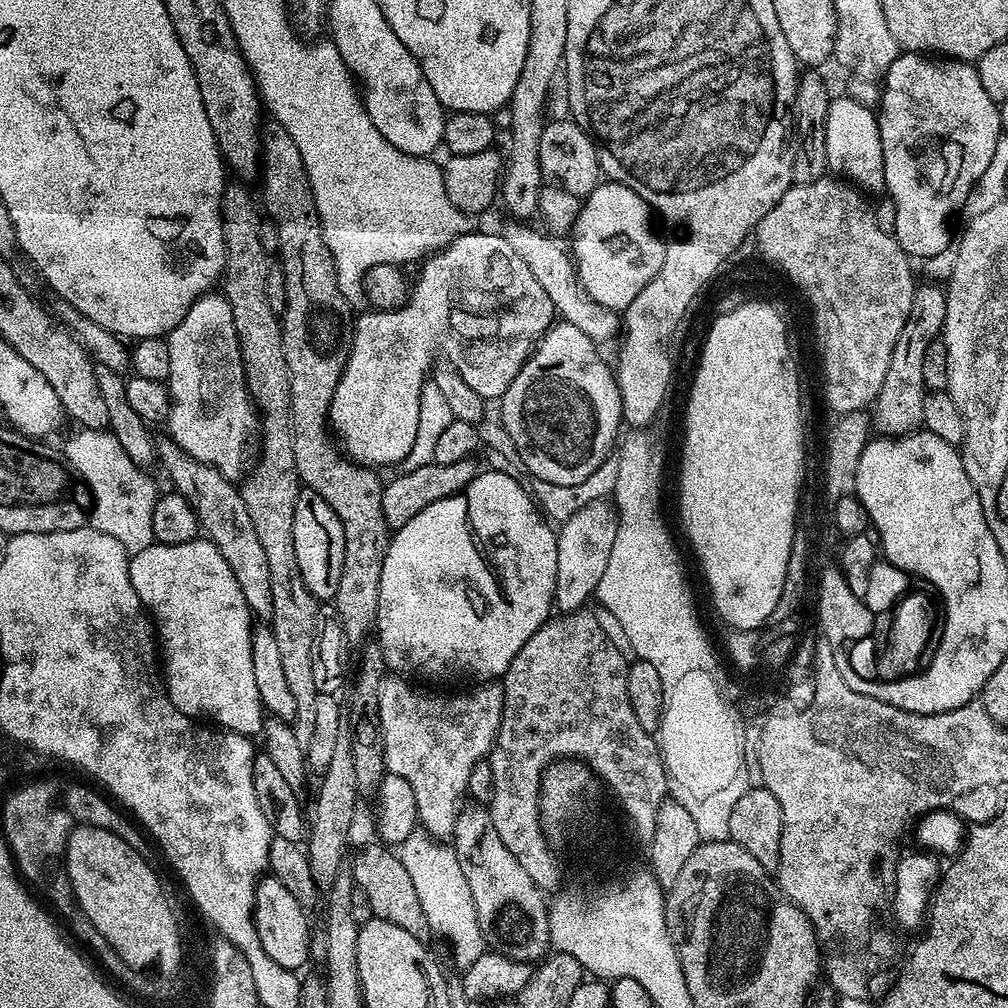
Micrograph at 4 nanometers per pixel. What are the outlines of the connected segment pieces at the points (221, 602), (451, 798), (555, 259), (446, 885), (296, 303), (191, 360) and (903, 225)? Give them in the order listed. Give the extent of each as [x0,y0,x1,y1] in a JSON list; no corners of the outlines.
[[129,538,266,738],[378,678,504,838],[502,222,622,342],[398,830,486,970],[262,122,390,650],[166,290,258,481],[878,51,1002,257]]

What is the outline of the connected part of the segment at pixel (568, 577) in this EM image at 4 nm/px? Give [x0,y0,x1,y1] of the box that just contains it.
[554,499,618,613]

